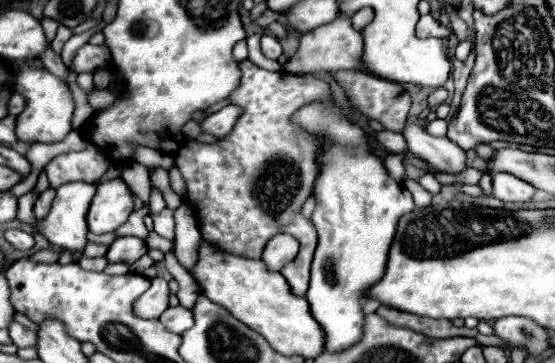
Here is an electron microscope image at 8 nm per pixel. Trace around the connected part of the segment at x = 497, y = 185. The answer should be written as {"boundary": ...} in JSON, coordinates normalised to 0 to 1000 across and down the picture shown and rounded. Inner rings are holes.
{"boundary":[[[894,474],[886,479],[886,540],[908,556],[951,556],[959,551],[966,518],[959,507],[915,479],[915,474]]]}

